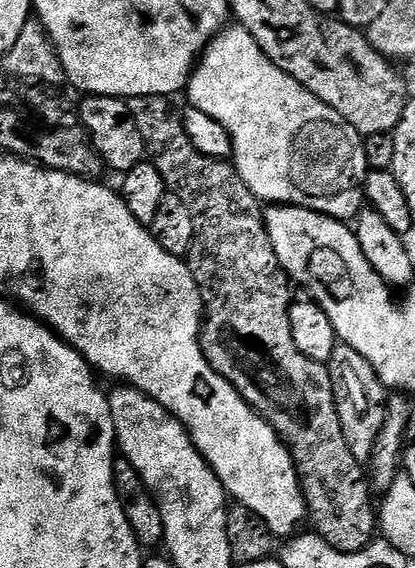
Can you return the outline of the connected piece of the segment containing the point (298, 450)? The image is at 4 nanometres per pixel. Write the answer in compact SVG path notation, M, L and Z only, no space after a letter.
M131 96L128 103L130 105L130 116L136 122L136 130L140 130L140 138L146 147L146 156L149 163L154 164L156 170L160 170L160 178L164 178L167 193L180 198L180 202L184 202L184 207L187 208L188 214L192 214L194 245L190 248L188 267L199 288L202 289L204 323L200 339L204 358L212 366L212 370L216 370L216 374L224 377L240 394L240 398L244 398L244 402L248 406L252 406L252 410L259 412L272 425L278 437L282 439L282 443L289 448L290 457L294 460L294 467L298 469L298 478L302 485L302 496L306 499L306 514L309 523L314 523L313 531L317 535L322 536L324 542L328 542L333 548L341 552L359 552L360 550L364 550L376 536L376 504L370 501L370 496L372 497L372 485L368 479L368 472L364 464L353 457L352 450L349 449L348 443L345 442L345 430L340 422L340 415L336 410L329 367L326 364L308 359L304 354L300 354L300 350L296 350L296 342L292 342L292 330L290 329L290 302L292 299L290 288L292 289L292 281L287 276L286 271L283 270L282 263L276 258L274 247L266 233L264 212L260 207L260 201L252 194L252 190L248 190L248 186L240 178L240 174L235 170L233 163L226 160L208 158L196 151L184 130L179 109L177 107L174 109L167 97Z

